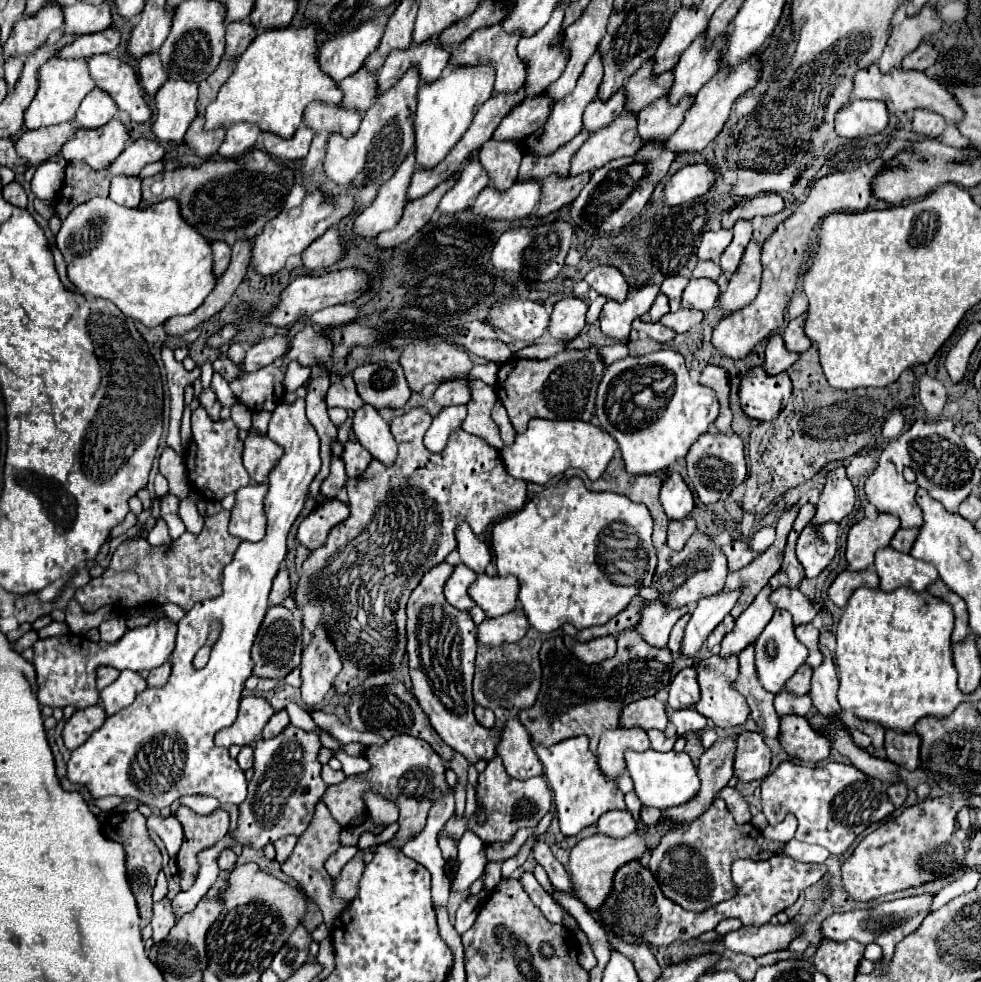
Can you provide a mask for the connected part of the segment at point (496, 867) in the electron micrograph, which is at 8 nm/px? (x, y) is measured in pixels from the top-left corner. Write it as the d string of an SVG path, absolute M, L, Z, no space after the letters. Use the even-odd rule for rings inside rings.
M503 861L488 862L482 875L484 890L492 892L494 888L496 888L496 886L500 883L500 881L502 880L502 864Z

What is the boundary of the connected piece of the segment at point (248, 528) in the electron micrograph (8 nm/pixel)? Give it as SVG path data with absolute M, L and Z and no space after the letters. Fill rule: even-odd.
M250 484L236 492L236 504L232 508L230 534L240 540L256 542L266 532L264 520L264 496L268 484Z

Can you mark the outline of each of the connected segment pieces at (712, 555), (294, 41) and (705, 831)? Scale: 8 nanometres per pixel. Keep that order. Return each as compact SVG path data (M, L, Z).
M696 532L680 552L668 550L666 544L664 548L658 550L658 568L656 568L654 580L650 588L640 588L640 600L646 600L646 602L660 600L668 608L688 606L700 600L700 596L710 596L720 592L724 586L726 574L728 574L726 558L720 552L720 548L714 546L710 536Z
M304 26L304 28L282 28L282 30L266 30L256 36L256 40L246 48L246 52L238 58L234 72L230 80L220 88L216 100L208 104L206 108L206 124L204 130L216 130L220 126L228 128L238 122L256 124L262 132L272 132L280 138L292 138L302 122L304 108L312 102L326 102L326 104L338 104L342 100L342 90L338 84L320 70L316 60L316 28Z
M716 798L708 812L696 822L666 832L660 844L652 850L648 866L654 872L666 898L674 900L690 912L702 912L736 894L736 888L730 878L730 866L734 860L768 860L776 852L780 852L782 846L784 844L774 844L772 840L766 840L762 832L752 824L736 824L724 800Z

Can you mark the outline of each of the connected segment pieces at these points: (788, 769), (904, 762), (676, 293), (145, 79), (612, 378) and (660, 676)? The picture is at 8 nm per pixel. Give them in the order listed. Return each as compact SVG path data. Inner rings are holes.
M790 760L762 780L762 812L768 824L780 824L788 814L798 818L796 840L824 846L830 854L842 856L850 844L872 822L894 812L894 804L886 796L886 784L866 776L852 764L830 762L822 766L802 766Z
M886 730L886 754L888 760L894 764L906 768L906 770L916 770L920 764L920 736L916 732L902 734L902 732L892 732Z
M670 276L662 282L660 290L668 296L670 300L670 312L678 312L680 308L680 296L684 292L684 288L688 286L688 278L682 278L682 276Z
M158 52L144 56L140 60L140 70L138 72L140 72L140 82L142 82L142 88L144 88L146 96L154 96L158 92L158 88L168 80L166 72L162 70Z
M660 350L636 358L628 356L610 364L604 370L596 392L596 416L600 426L618 442L630 474L656 474L670 468L680 458L686 458L692 444L708 432L718 414L720 404L716 394L710 388L690 380L684 358L674 350ZM622 378L634 380L634 388L626 392L624 400L620 394ZM644 388L652 388L654 402L636 404L636 394Z
M624 630L618 636L618 652L600 664L586 666L566 650L562 636L552 636L540 650L544 680L536 704L520 712L520 722L532 736L532 744L556 744L572 736L588 736L590 750L596 752L598 740L606 730L618 726L620 710L640 698L654 696L672 678L672 654L668 648L650 646L638 632Z

